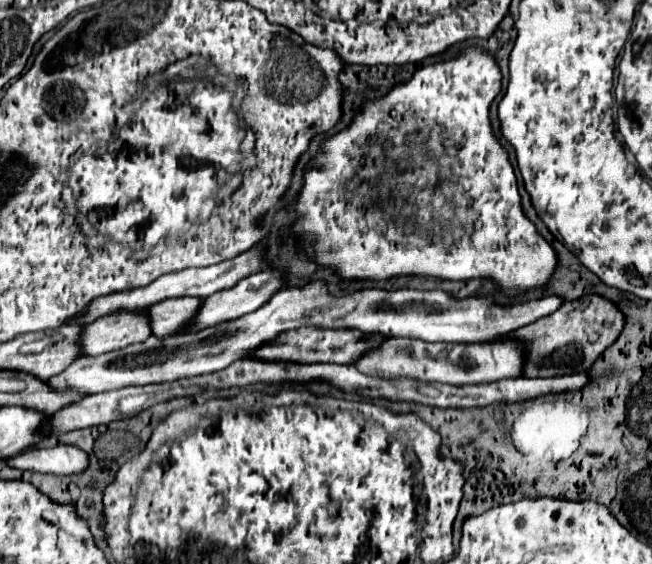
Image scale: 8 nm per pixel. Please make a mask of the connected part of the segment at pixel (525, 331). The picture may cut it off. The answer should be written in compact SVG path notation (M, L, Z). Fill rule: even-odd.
M582 295L580 299L566 301L556 313L514 331L520 339L528 339L528 375L526 377L554 377L582 373L610 347L622 333L626 323L624 313L602 295Z

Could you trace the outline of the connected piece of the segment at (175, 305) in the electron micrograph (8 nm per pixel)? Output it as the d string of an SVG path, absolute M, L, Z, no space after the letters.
M200 297L164 299L162 303L152 305L148 309L148 315L152 317L152 333L156 337L170 337L184 331L200 311L200 305Z

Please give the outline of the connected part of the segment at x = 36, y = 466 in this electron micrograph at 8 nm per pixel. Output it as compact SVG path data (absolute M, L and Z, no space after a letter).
M58 445L52 449L28 449L16 457L10 457L10 467L30 469L38 473L54 475L76 475L86 471L88 453L74 445Z

